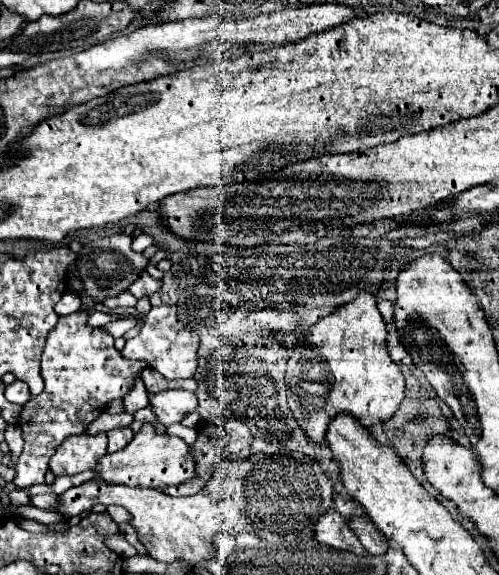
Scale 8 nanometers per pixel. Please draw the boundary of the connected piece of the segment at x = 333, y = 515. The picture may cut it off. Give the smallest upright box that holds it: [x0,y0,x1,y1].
[314,510,368,556]

